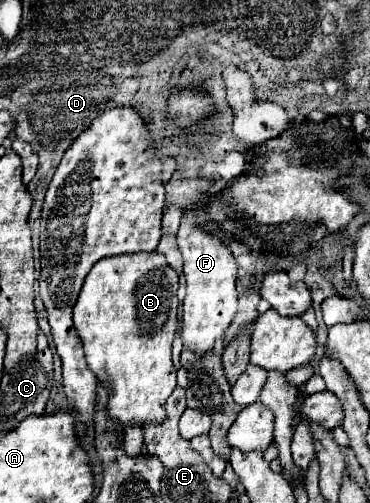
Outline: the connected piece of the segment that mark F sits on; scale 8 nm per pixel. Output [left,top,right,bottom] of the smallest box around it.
[178,209,238,355]

